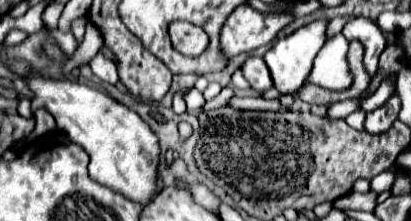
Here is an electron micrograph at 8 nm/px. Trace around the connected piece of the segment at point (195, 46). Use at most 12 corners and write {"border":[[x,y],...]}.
{"border":[[190,22],[168,26],[172,46],[198,56],[208,46],[206,32]]}

